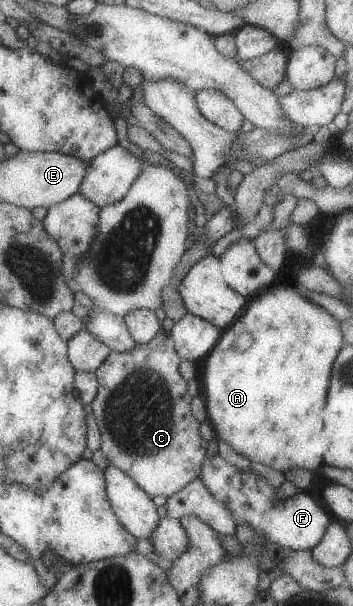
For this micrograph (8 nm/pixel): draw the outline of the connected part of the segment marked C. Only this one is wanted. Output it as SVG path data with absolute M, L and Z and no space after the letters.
M162 329L150 342L136 342L130 352L112 351L97 370L100 388L92 407L101 434L100 448L112 465L132 476L138 486L154 498L172 497L200 478L204 460L208 457L208 441L200 436L202 422L192 410L194 396L190 394L188 380L180 372L182 361L176 342L170 333Z

